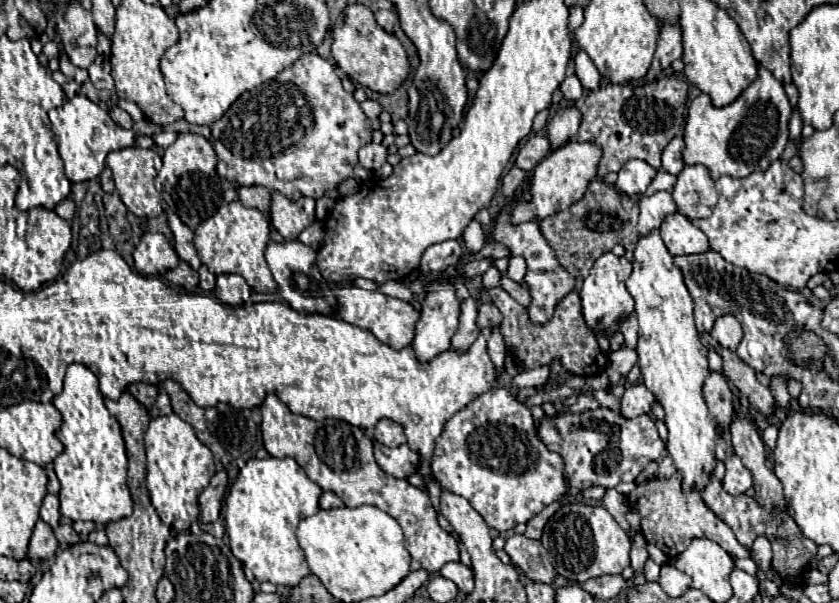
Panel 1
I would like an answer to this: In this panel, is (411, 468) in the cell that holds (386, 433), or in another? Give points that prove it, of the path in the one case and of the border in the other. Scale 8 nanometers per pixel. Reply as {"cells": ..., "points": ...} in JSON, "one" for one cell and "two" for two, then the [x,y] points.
{"cells":"two","points":[[374,441],[377,441],[379,444],[383,444],[383,446],[386,446],[387,448],[397,448],[397,446],[401,446],[401,444],[406,443]]}

